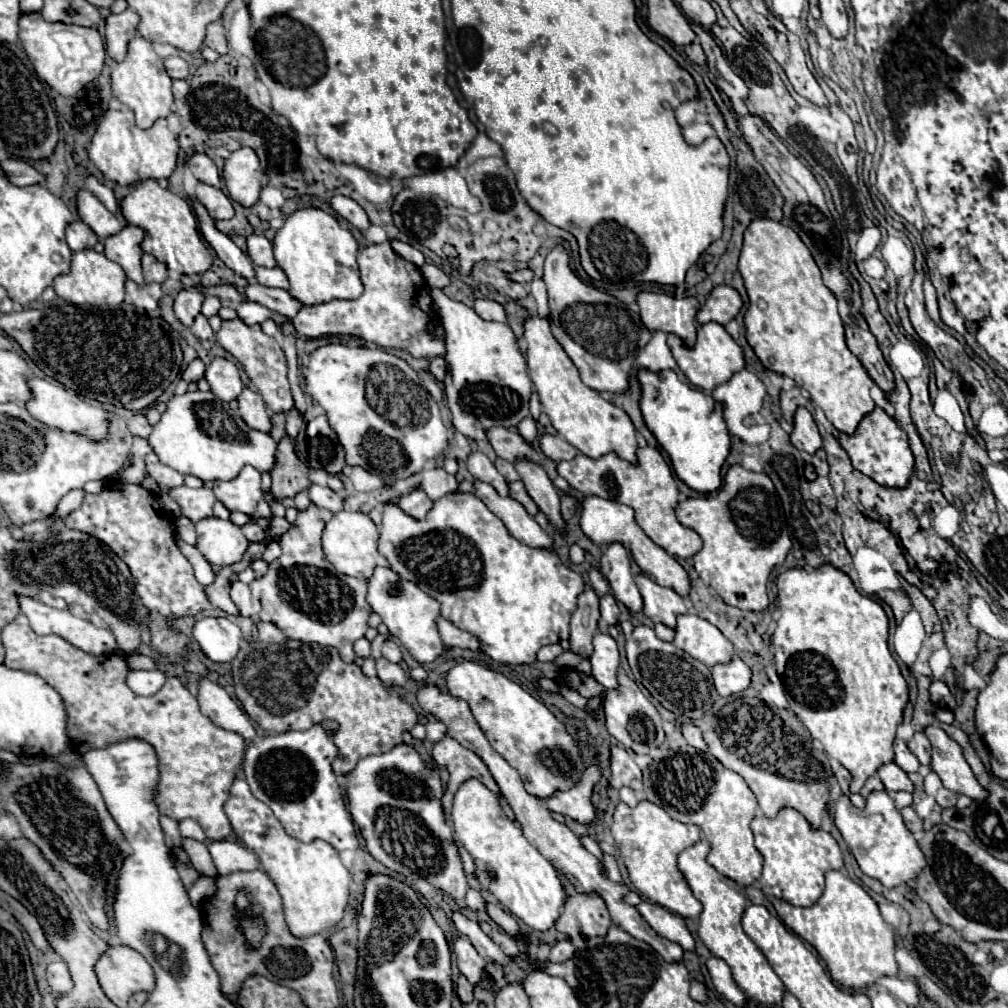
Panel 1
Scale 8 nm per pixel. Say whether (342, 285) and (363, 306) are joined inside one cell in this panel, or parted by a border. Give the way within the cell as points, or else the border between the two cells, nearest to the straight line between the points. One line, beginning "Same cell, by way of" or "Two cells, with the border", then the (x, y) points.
Two cells, with the border (304, 305), (314, 306), (331, 302), (331, 300), (356, 300), (359, 298), (364, 290), (359, 265), (357, 264), (357, 256), (360, 250)

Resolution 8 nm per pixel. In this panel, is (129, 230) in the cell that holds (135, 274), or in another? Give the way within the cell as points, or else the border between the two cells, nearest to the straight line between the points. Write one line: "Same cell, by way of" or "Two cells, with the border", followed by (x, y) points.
Same cell, by way of (129, 252)

